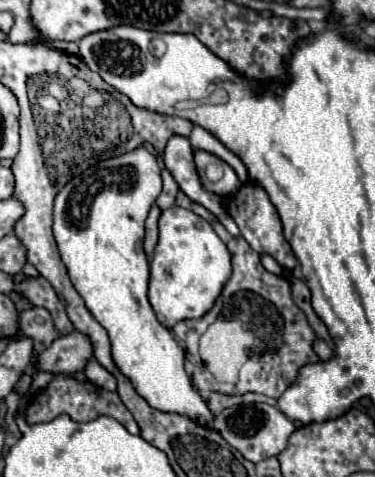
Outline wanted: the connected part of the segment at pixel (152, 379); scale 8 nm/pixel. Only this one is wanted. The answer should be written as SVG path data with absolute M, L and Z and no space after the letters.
M136 147L124 155L100 161L88 167L82 175L68 181L54 201L54 237L58 243L60 257L70 273L72 285L84 299L94 319L108 331L112 341L112 359L120 371L132 381L136 393L152 407L162 413L178 413L200 425L212 427L214 413L208 407L208 399L202 397L192 377L186 373L186 349L176 341L174 333L164 327L154 309L148 303L148 277L150 267L144 253L144 221L156 197L162 191L162 169L152 153L144 147Z

